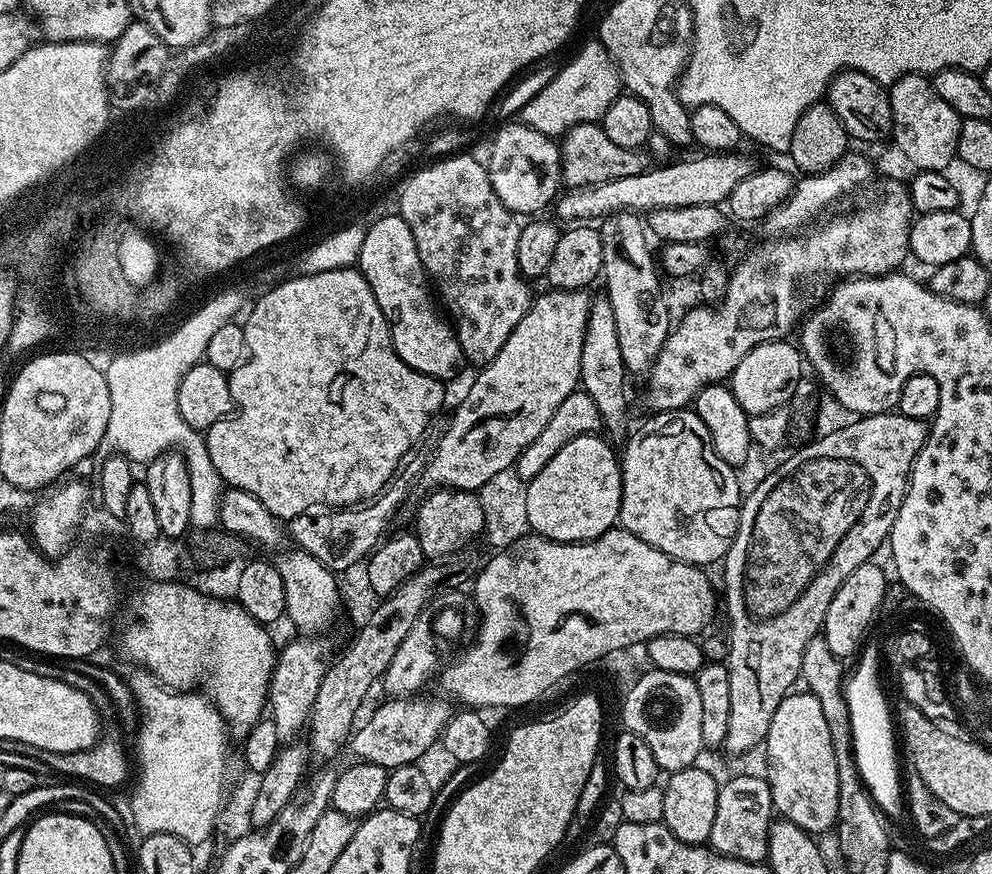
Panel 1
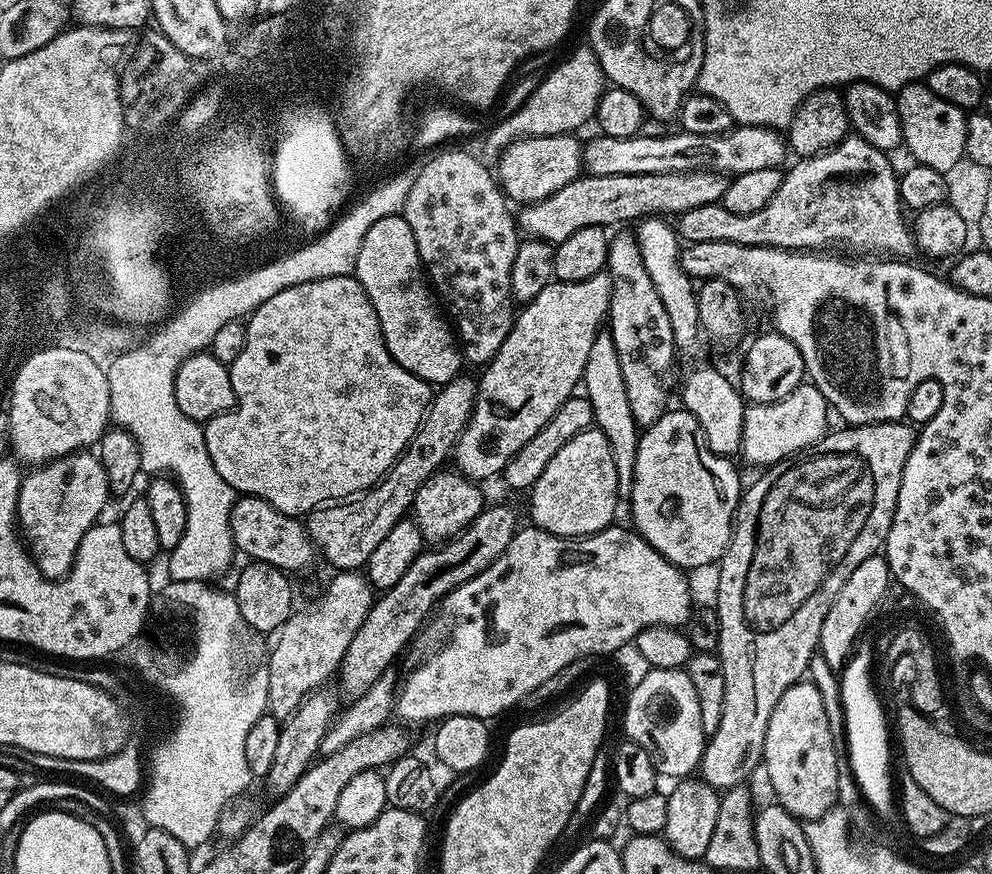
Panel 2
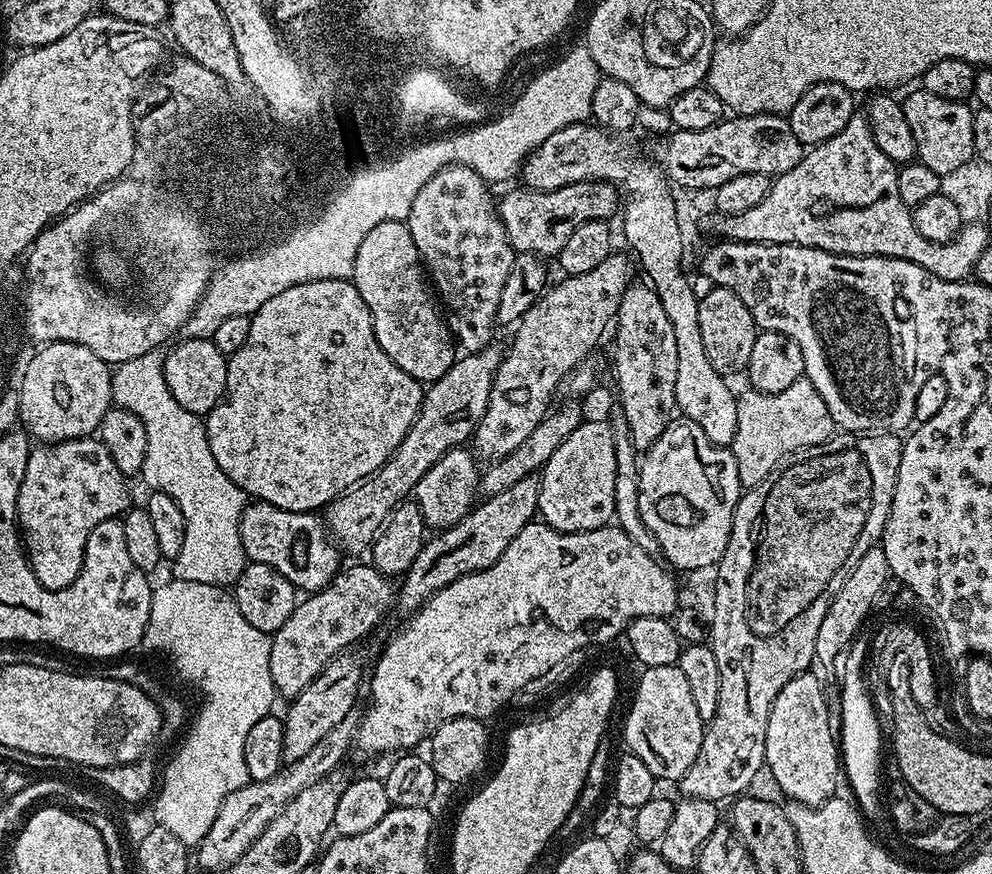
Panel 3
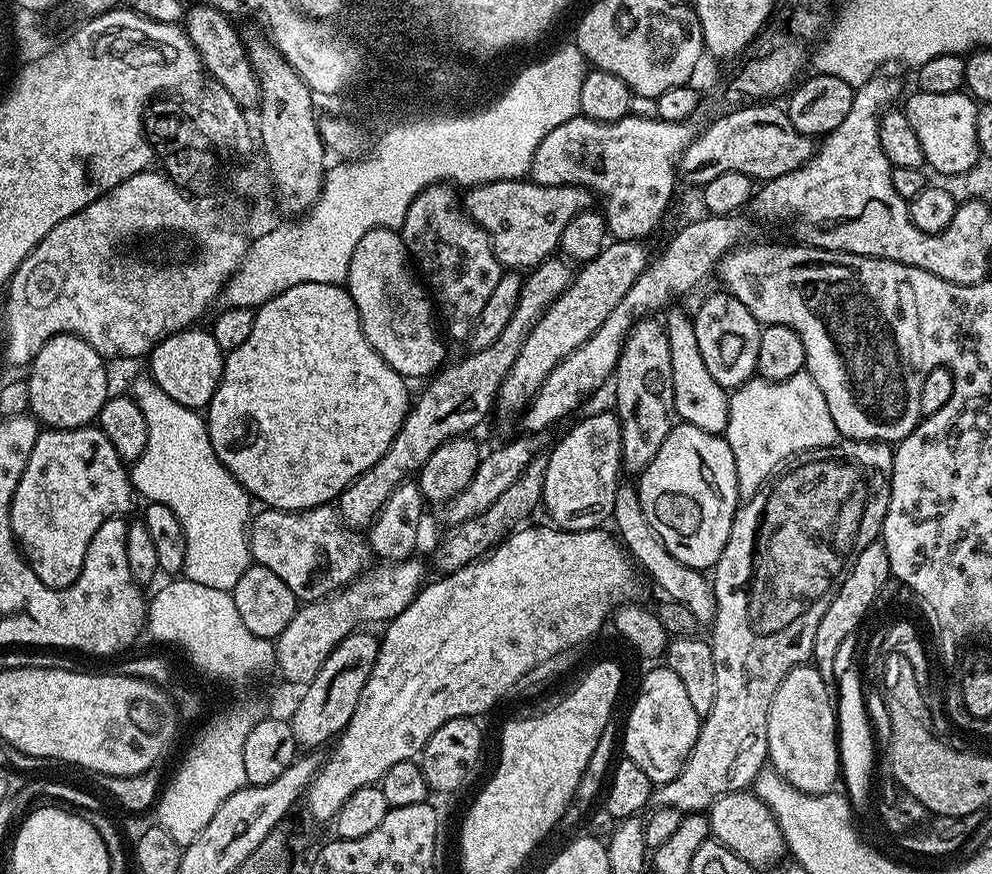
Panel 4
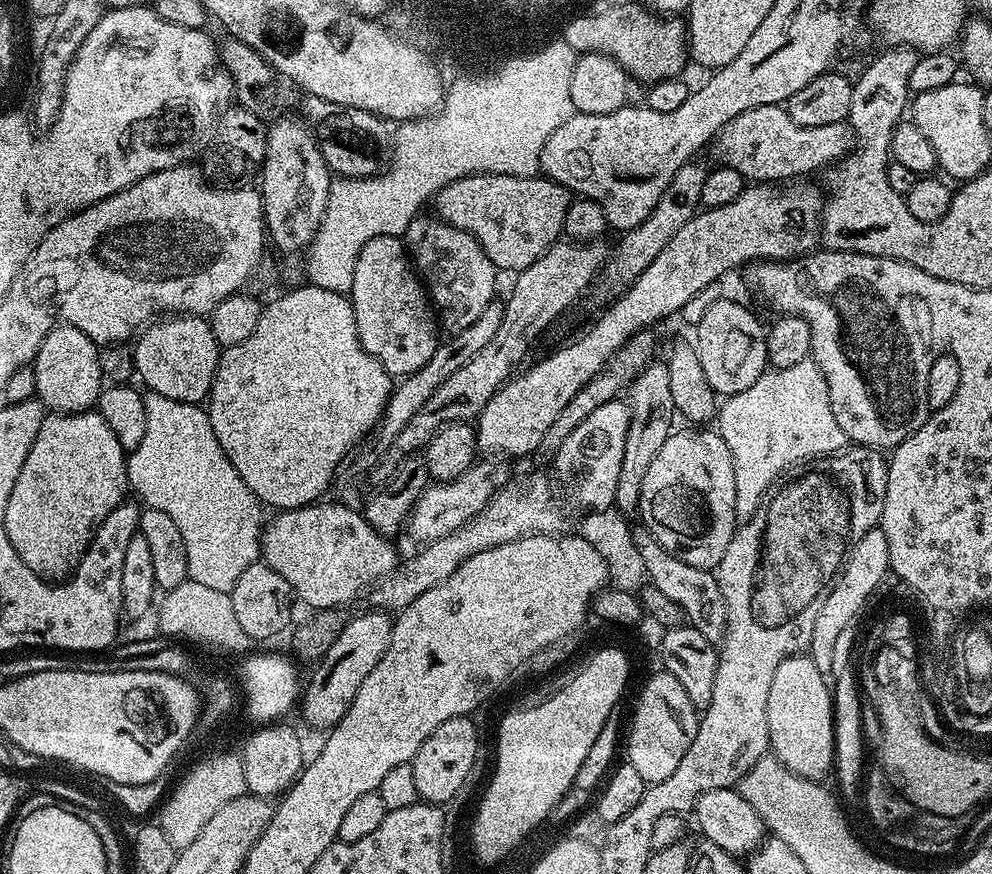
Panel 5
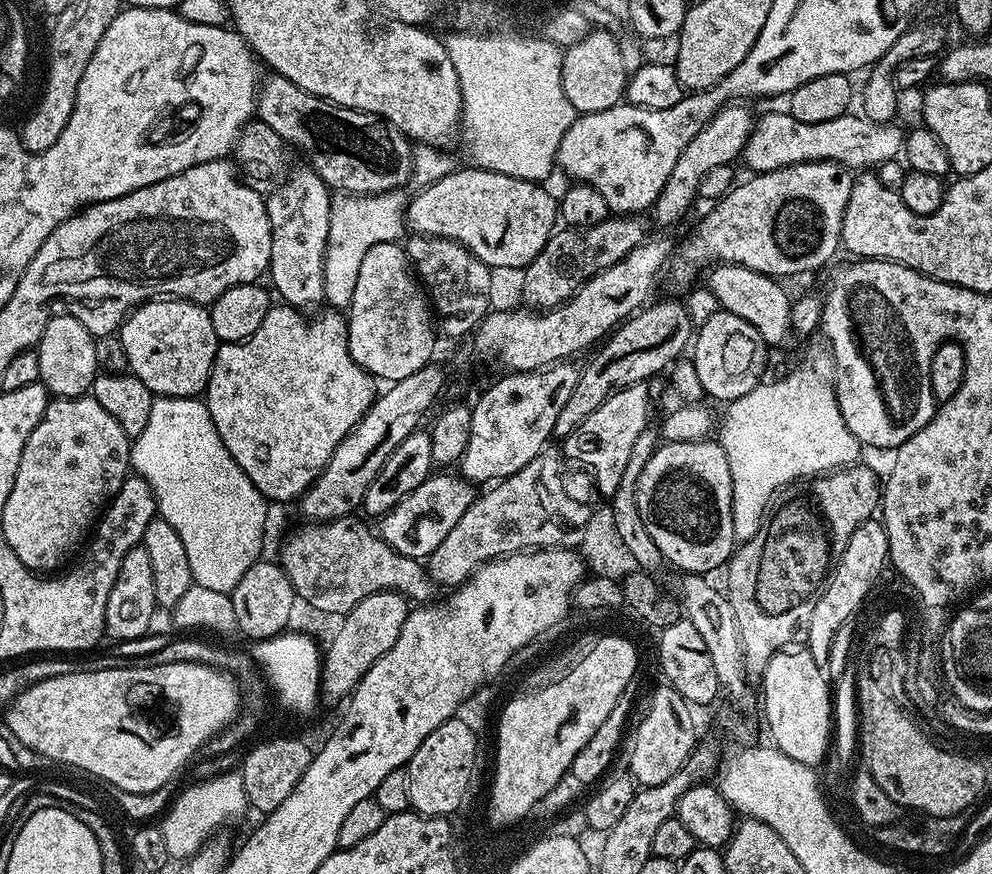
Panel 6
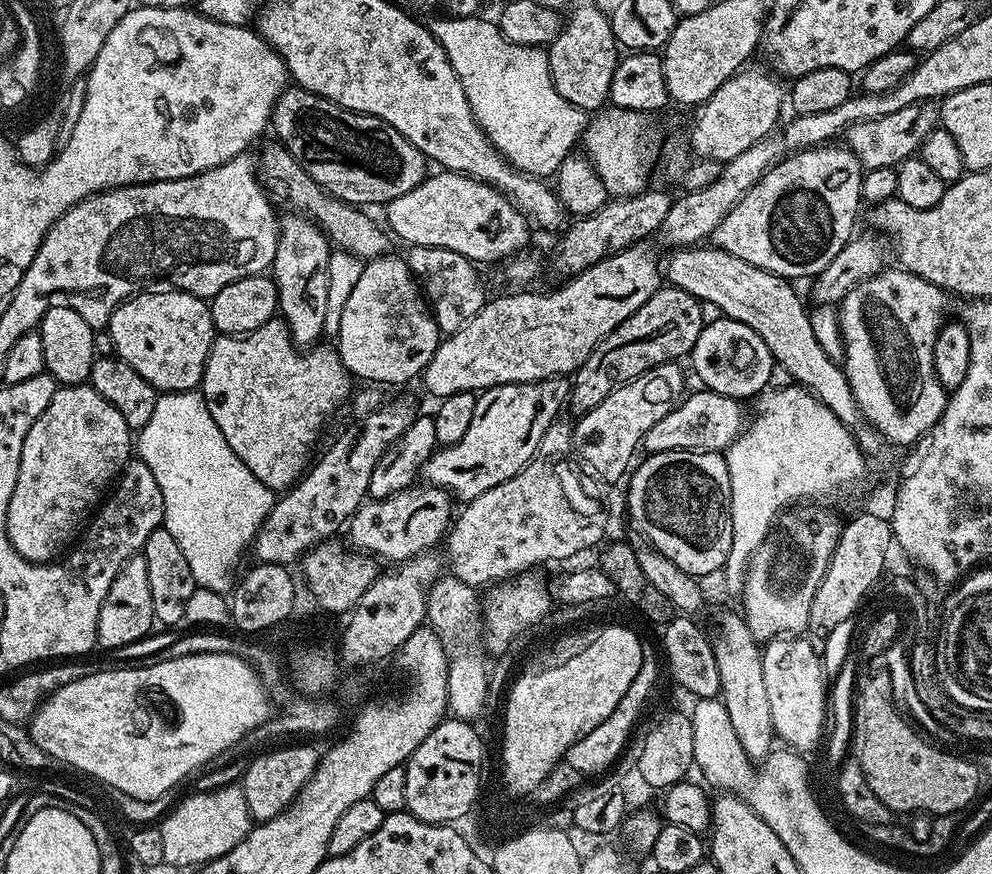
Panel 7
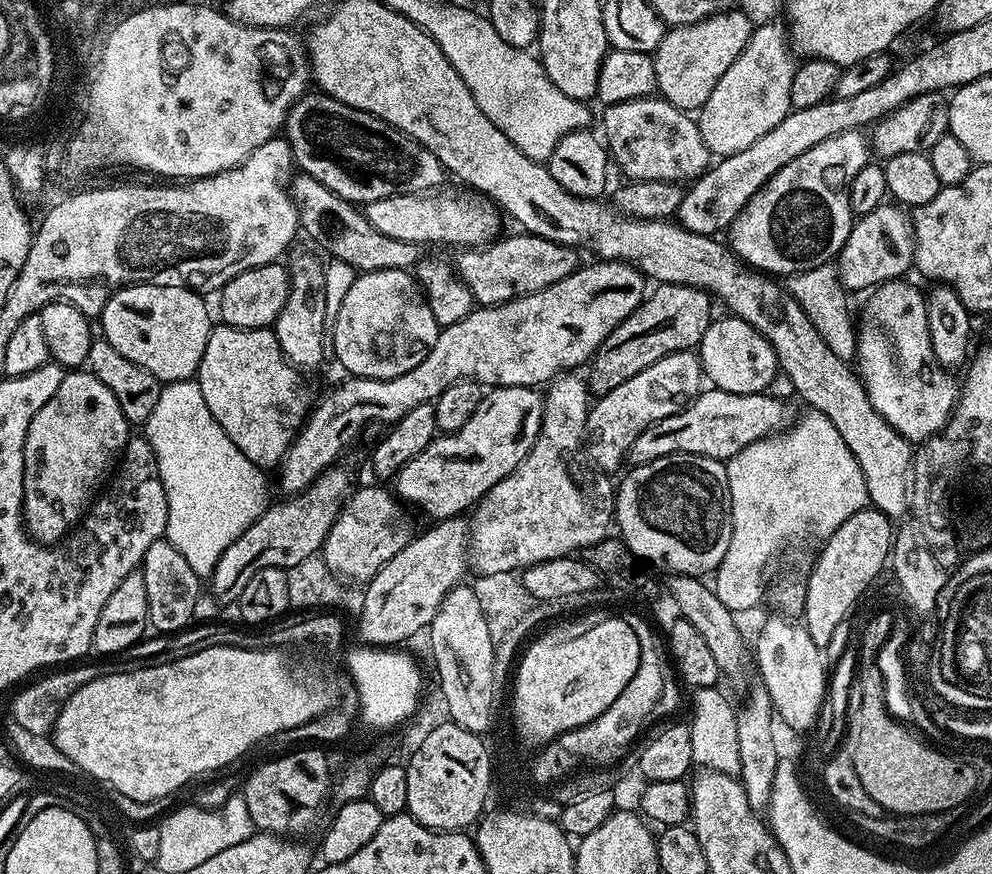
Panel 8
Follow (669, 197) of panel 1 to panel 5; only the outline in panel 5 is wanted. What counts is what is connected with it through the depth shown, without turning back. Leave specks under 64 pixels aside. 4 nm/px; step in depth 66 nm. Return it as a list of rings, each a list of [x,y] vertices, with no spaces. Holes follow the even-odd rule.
[[[543,175],[463,176],[434,197],[435,215],[450,226],[466,230],[480,243],[492,265],[501,273],[515,274],[533,264],[551,244],[561,239],[570,203],[567,188]]]

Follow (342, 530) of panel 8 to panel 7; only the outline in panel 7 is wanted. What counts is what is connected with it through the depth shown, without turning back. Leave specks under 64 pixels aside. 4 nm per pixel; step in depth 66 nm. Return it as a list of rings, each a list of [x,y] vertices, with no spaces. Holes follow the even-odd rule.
[[[413,486],[385,500],[369,499],[361,504],[346,525],[351,547],[391,562],[413,560],[420,553],[435,549],[435,544],[445,539],[454,519],[454,500],[442,488],[420,487]]]

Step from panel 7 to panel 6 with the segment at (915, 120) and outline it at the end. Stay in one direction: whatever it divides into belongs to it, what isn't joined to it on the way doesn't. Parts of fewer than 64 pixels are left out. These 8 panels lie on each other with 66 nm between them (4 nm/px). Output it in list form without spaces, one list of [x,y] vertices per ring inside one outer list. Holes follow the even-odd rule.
[[[787,111],[768,112],[757,119],[752,126],[752,133],[742,153],[742,161],[749,173],[773,172],[786,166],[829,160],[842,164],[849,170],[875,169],[882,162],[897,159],[904,151],[905,129],[900,129],[896,122],[875,124],[863,114],[845,114],[830,118],[830,122],[798,122]]]

